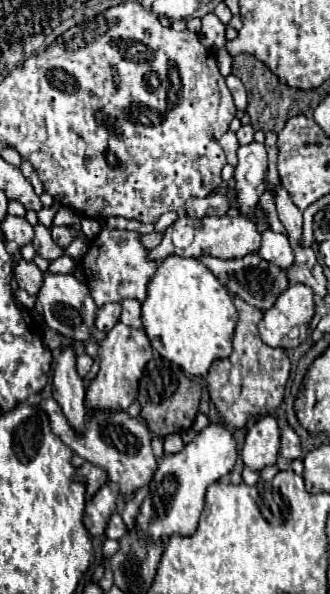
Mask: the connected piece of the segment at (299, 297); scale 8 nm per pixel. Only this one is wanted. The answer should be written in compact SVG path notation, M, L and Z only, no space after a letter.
M290 285L286 291L282 291L274 303L272 309L268 309L258 325L260 329L260 337L266 345L270 347L282 347L282 349L290 349L290 347L298 347L308 334L308 325L312 321L314 315L314 291L306 285Z

